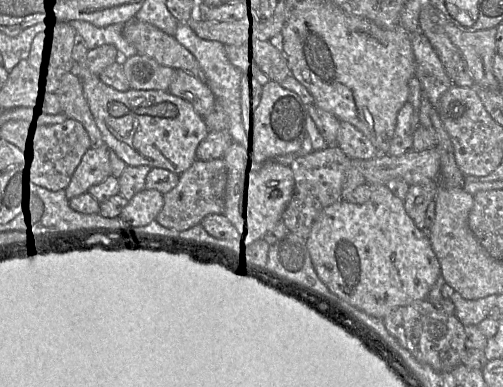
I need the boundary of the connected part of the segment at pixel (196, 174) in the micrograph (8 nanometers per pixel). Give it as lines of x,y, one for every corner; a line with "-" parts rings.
196,159
191,166
179,174
178,183
170,191
164,194
164,205
156,220
167,228
185,230
200,223
202,217
210,212
222,213
222,195
224,176
224,163
222,159
202,160

